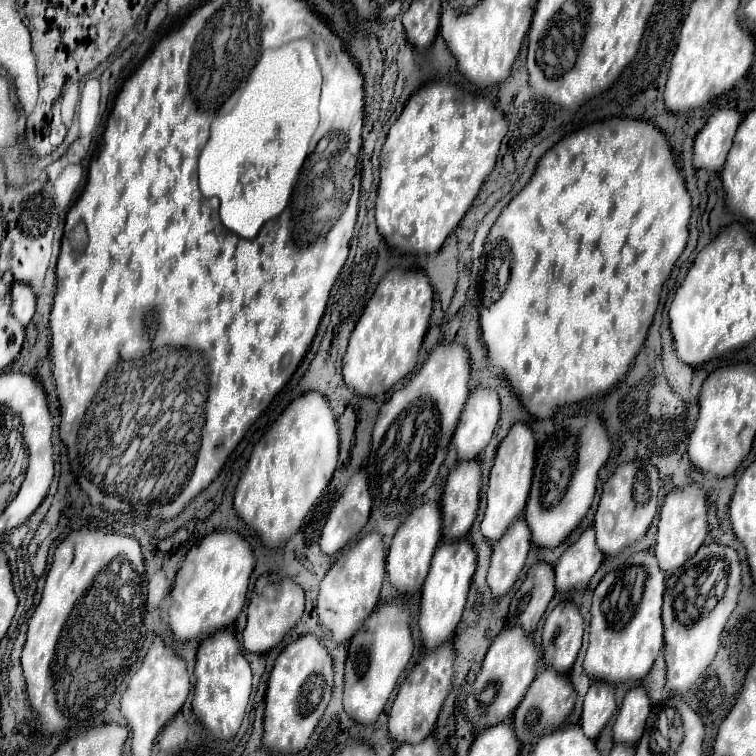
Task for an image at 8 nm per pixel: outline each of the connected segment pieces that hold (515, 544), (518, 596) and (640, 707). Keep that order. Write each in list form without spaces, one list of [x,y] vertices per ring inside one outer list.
[[[520,515],[512,527],[502,535],[498,543],[494,543],[492,563],[488,569],[488,585],[496,597],[508,593],[516,583],[526,555],[530,549],[530,529],[524,517]]]
[[[538,561],[526,573],[526,579],[520,585],[520,591],[514,593],[510,605],[510,621],[520,625],[526,633],[532,633],[544,615],[550,599],[556,593],[552,565]]]
[[[634,687],[624,695],[620,711],[614,723],[614,741],[636,745],[636,739],[644,733],[644,723],[650,713],[650,697],[644,687]]]

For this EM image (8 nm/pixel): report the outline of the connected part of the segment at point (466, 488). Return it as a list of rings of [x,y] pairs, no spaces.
[[[476,459],[462,461],[448,475],[442,495],[442,535],[444,539],[466,537],[480,501],[480,465]]]

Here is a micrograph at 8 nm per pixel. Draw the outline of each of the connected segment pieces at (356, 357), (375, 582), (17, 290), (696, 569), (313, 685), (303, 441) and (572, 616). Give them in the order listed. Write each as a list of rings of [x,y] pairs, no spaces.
[[[392,269],[380,279],[350,335],[342,359],[342,375],[350,389],[358,395],[376,397],[378,393],[386,393],[414,369],[432,313],[432,295],[430,281],[420,269]]]
[[[372,531],[358,539],[344,555],[330,567],[326,577],[320,581],[320,595],[318,595],[318,617],[320,623],[332,633],[336,643],[346,643],[360,623],[372,613],[378,603],[382,581],[386,573],[386,549],[382,537]]]
[[[16,281],[12,285],[12,315],[22,323],[28,325],[36,307],[36,297],[30,285]]]
[[[720,543],[702,545],[684,567],[676,569],[666,581],[664,593],[664,655],[666,655],[666,687],[674,693],[688,691],[694,681],[712,663],[724,623],[736,607],[740,593],[740,563],[732,547]]]
[[[302,635],[278,655],[268,679],[264,737],[262,743],[274,753],[296,753],[304,749],[332,693],[332,657],[316,635]]]
[[[316,391],[296,397],[272,423],[266,435],[254,445],[246,471],[242,473],[236,485],[234,509],[240,515],[240,519],[260,535],[266,547],[278,547],[300,529],[306,513],[312,509],[320,493],[330,483],[332,473],[336,469],[336,461],[338,461],[338,425],[326,397]]]
[[[574,601],[558,603],[544,623],[542,649],[546,665],[560,673],[568,673],[582,645],[584,619]]]

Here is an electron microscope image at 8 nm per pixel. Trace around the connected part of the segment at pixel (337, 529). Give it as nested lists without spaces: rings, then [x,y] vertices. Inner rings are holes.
[[[360,469],[352,475],[344,493],[330,511],[330,517],[322,529],[320,549],[326,555],[340,551],[350,539],[354,539],[368,521],[372,497],[368,491],[366,473]]]

